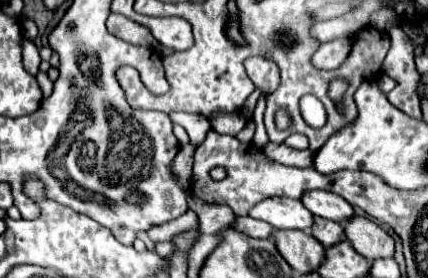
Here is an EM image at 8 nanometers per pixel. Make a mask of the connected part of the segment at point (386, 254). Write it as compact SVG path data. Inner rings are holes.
M352 216L344 224L346 240L352 244L352 248L366 256L368 260L376 258L390 258L394 252L394 240L372 220L362 216Z

